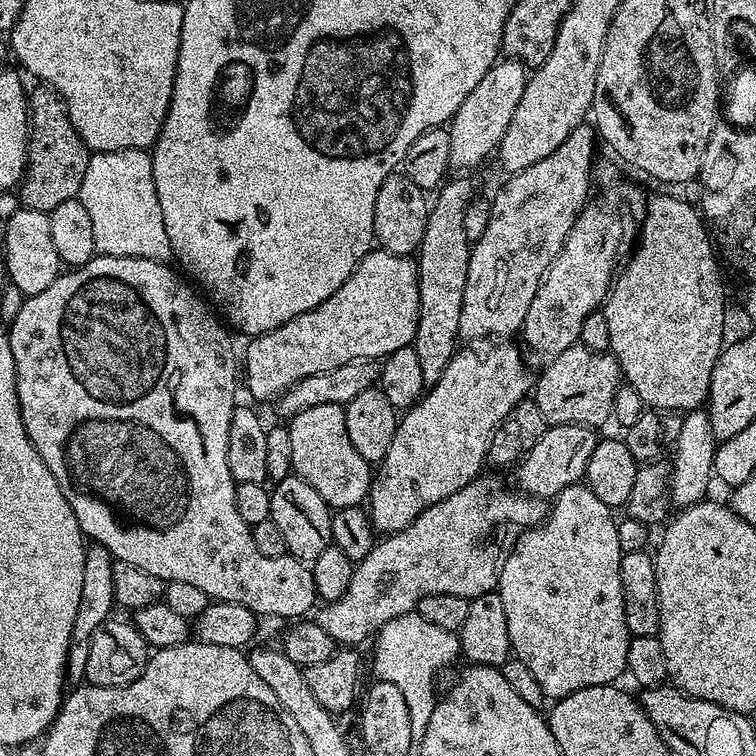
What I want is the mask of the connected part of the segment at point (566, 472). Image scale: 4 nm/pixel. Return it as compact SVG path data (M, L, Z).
M553 424L545 427L542 438L524 455L515 469L519 491L531 497L554 498L571 484L584 480L584 471L590 462L590 454L594 454L594 446L598 439L593 429L581 424Z

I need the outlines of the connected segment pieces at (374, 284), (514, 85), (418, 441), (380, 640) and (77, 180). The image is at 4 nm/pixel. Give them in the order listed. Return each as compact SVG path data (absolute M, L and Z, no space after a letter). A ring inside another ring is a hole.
M373 250L360 259L360 264L352 271L350 278L346 278L346 282L342 282L342 286L338 286L338 290L334 290L326 302L247 341L248 349L242 352L243 383L244 380L248 383L248 392L254 399L275 401L287 388L302 382L302 378L310 378L310 374L334 370L334 366L354 362L354 358L379 361L394 350L407 348L415 341L419 309L416 260L383 250Z
M501 58L485 74L482 82L466 94L466 102L458 106L458 110L452 116L447 125L448 137L450 138L450 162L449 169L456 174L468 174L471 168L476 168L488 155L495 153L500 147L502 134L506 134L506 126L510 126L510 118L514 118L514 106L518 106L519 99L522 98L522 90L526 90L526 82L530 75L529 69L518 60L511 58Z
M512 342L497 344L500 344L497 348L481 356L476 352L457 351L442 378L399 417L394 442L390 442L390 450L386 450L384 459L379 461L370 489L370 515L372 527L377 533L391 534L403 530L427 507L462 490L481 475L480 467L485 467L488 443L494 430L503 422L506 414L514 410L516 403L525 399L530 392L530 376L528 380L528 368L524 365L525 353L520 353Z
M412 611L382 625L374 641L372 668L376 671L375 679L390 682L390 686L402 690L406 710L410 710L410 730L413 737L418 738L426 730L426 722L430 722L436 705L438 692L432 689L432 683L455 656L461 655L460 637L455 632L442 630L442 626L434 626L434 622L426 622L419 612Z
M37 83L35 87L28 92L28 165L18 185L18 200L30 210L49 213L54 206L79 197L90 149L78 138L60 95L46 84Z

